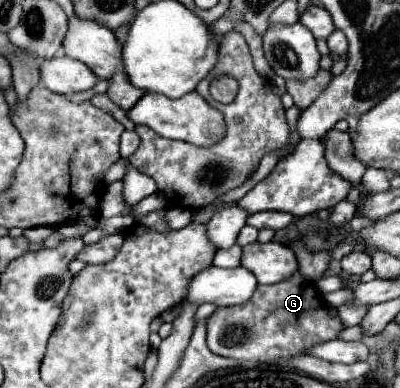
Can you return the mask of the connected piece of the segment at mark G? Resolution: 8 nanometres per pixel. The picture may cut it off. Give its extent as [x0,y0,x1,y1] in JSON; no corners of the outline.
[207,270,345,364]

